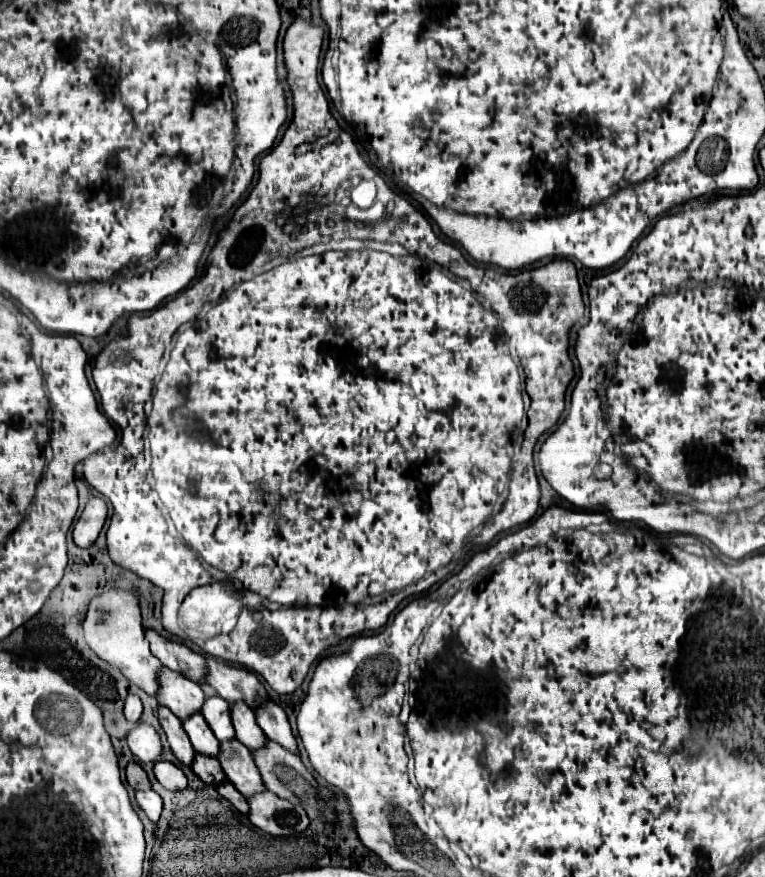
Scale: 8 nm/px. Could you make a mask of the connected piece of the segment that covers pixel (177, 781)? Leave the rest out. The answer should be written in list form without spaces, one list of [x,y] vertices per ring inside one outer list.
[[[158,760],[154,764],[154,774],[158,778],[158,782],[168,788],[168,790],[184,790],[186,788],[186,776],[184,772],[172,764],[172,762],[166,762],[166,760]]]

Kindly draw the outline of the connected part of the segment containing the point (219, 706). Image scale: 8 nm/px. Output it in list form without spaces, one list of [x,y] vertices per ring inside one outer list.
[[[218,696],[206,698],[200,712],[220,742],[234,738],[234,728],[230,722],[230,706],[226,706],[226,700]]]

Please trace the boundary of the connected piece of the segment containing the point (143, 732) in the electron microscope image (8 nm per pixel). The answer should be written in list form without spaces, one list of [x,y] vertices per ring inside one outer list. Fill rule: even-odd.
[[[138,722],[126,738],[128,738],[128,748],[140,762],[154,762],[160,758],[162,752],[160,736],[150,724]]]

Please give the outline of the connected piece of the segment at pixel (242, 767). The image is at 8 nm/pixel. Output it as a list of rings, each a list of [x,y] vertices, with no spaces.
[[[240,744],[240,750],[230,750],[230,754],[232,756],[228,758],[226,752],[222,750],[218,754],[218,762],[220,762],[226,778],[236,786],[236,790],[242,792],[244,796],[250,796],[250,794],[254,794],[258,790],[264,790],[260,772],[254,766],[250,750]]]

